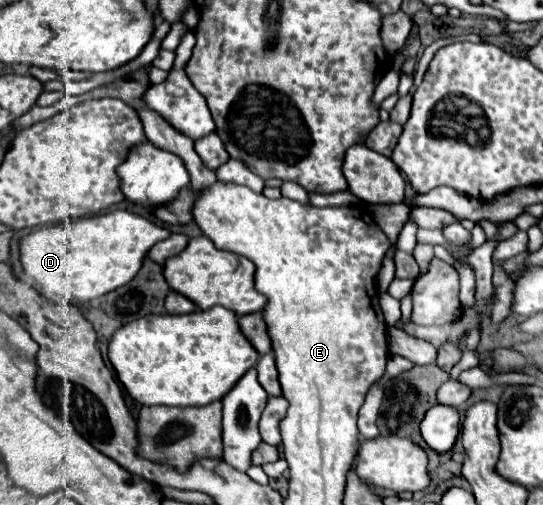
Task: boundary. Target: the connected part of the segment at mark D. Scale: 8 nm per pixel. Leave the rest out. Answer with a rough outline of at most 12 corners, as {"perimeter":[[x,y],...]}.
{"perimeter":[[139,214],[33,230],[25,274],[89,302],[131,282],[169,236]]}

